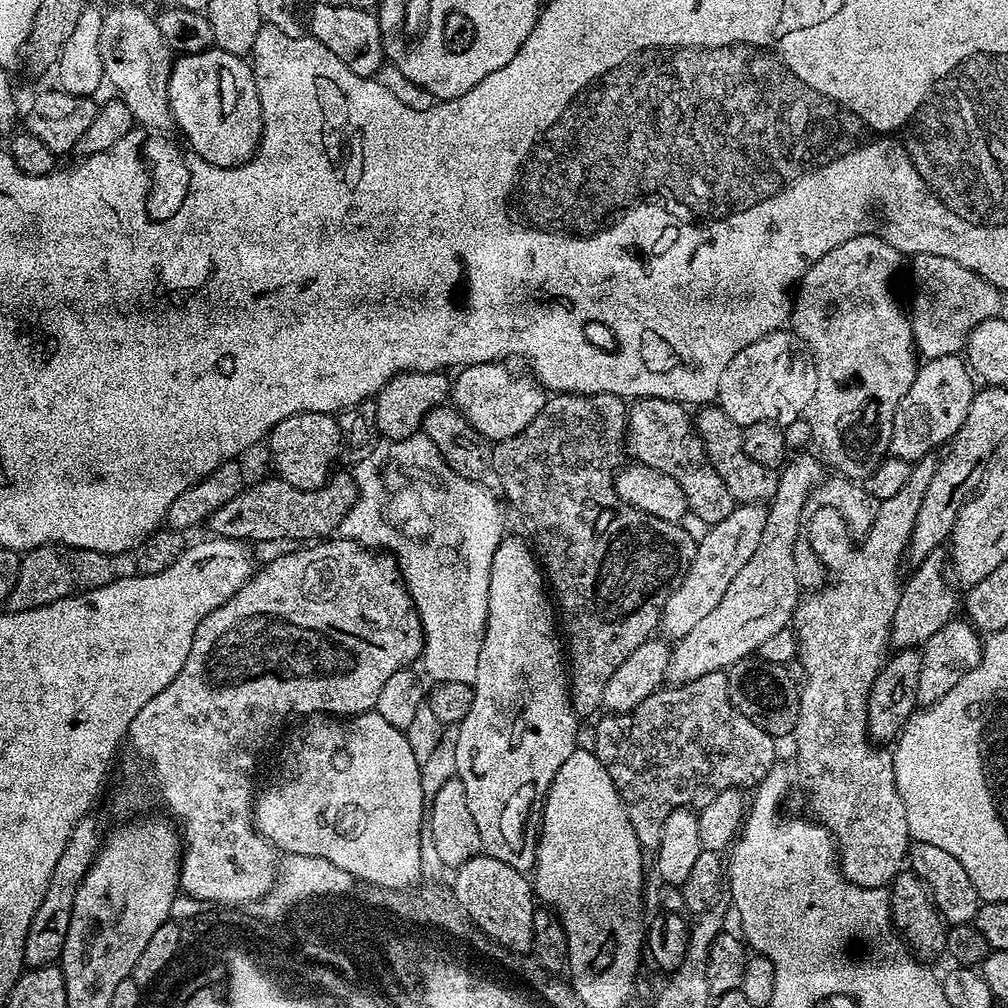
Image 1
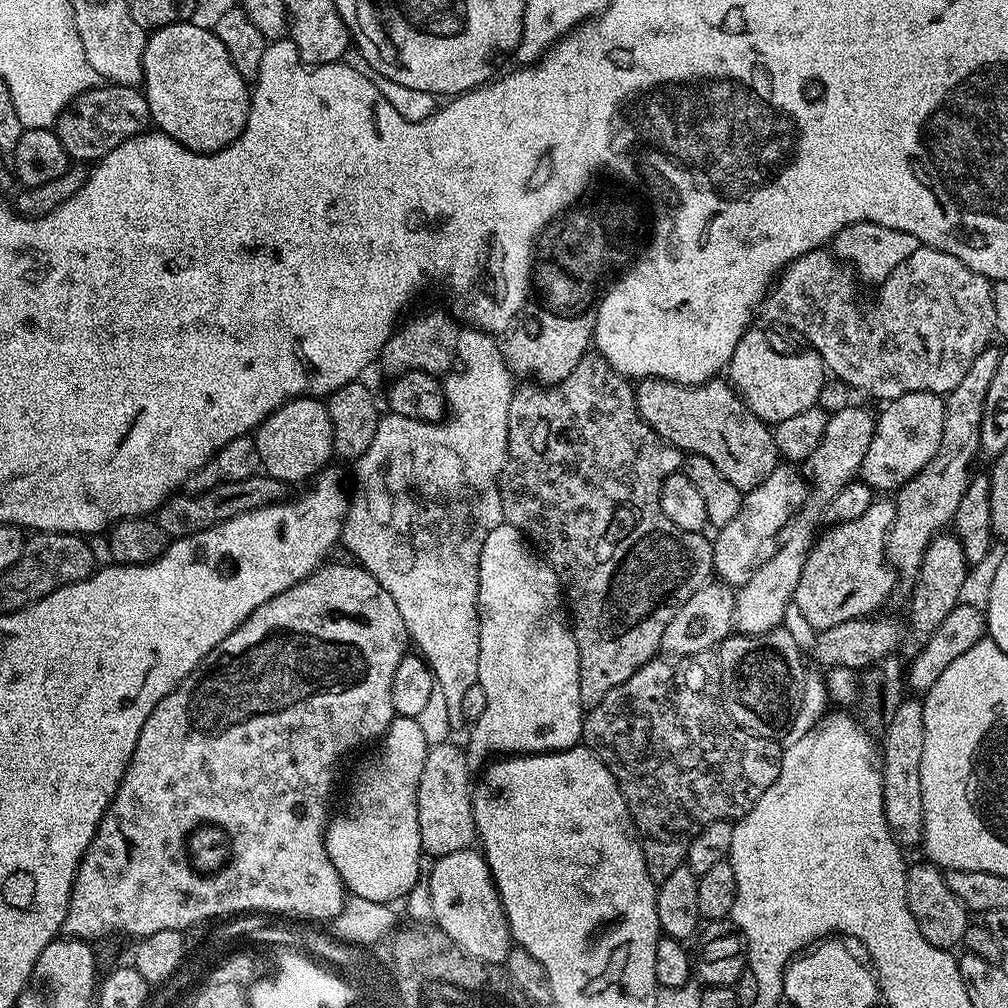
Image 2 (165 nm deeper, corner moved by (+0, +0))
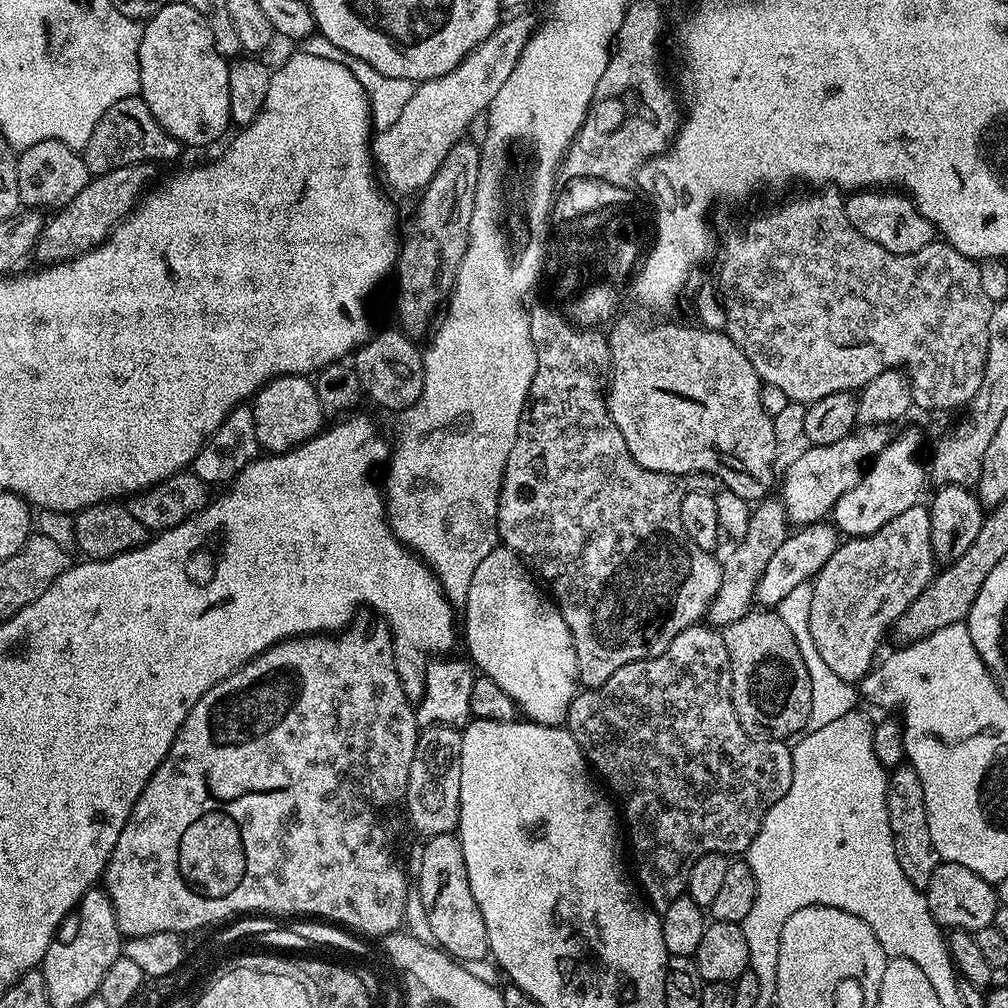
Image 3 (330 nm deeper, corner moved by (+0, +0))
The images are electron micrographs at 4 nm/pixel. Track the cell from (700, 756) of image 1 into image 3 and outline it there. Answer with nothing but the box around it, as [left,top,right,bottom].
[566,622,793,910]

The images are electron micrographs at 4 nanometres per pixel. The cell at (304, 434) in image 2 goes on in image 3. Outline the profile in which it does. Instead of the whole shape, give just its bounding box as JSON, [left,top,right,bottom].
[250,376,326,454]

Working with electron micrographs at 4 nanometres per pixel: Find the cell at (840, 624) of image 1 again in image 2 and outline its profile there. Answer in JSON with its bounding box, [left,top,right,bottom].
[886,346,1000,574]

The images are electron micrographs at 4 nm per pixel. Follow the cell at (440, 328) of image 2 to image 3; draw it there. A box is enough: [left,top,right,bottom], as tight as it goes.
[394,138,482,338]

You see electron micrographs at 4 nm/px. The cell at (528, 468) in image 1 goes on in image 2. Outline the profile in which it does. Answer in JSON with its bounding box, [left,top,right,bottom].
[500,354,714,709]

